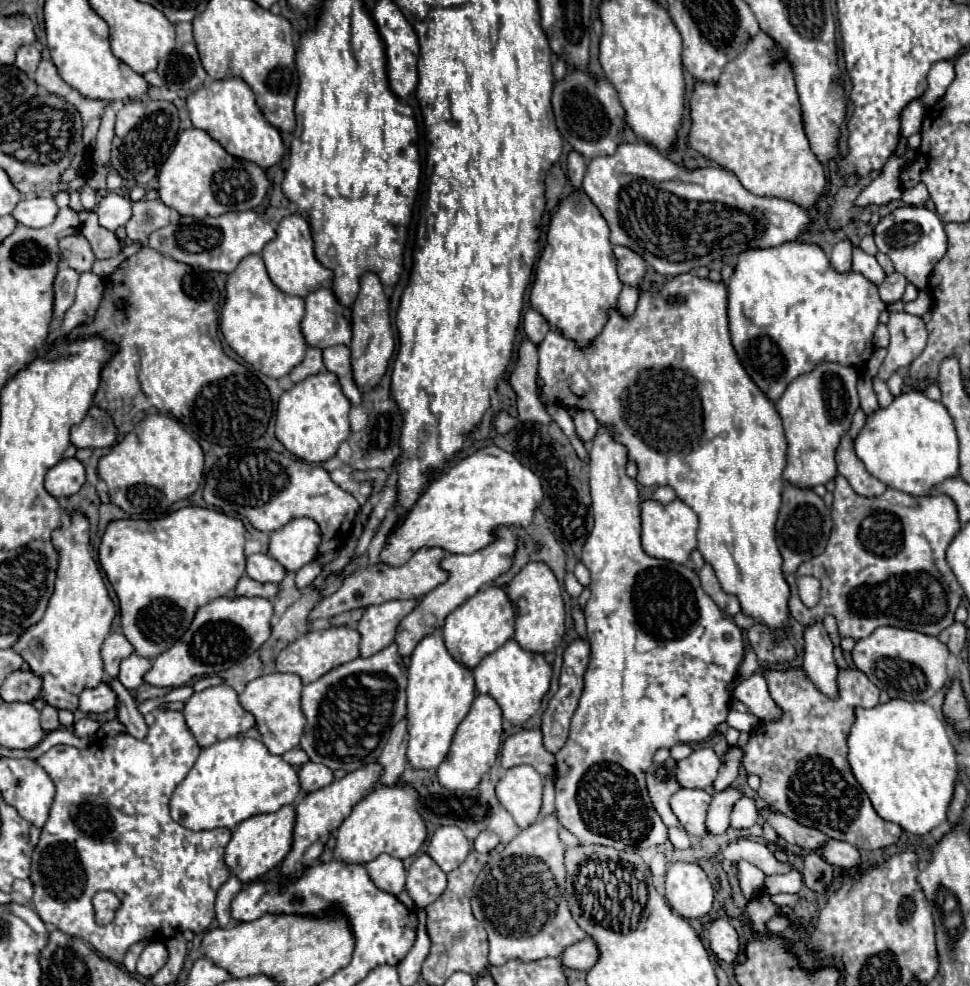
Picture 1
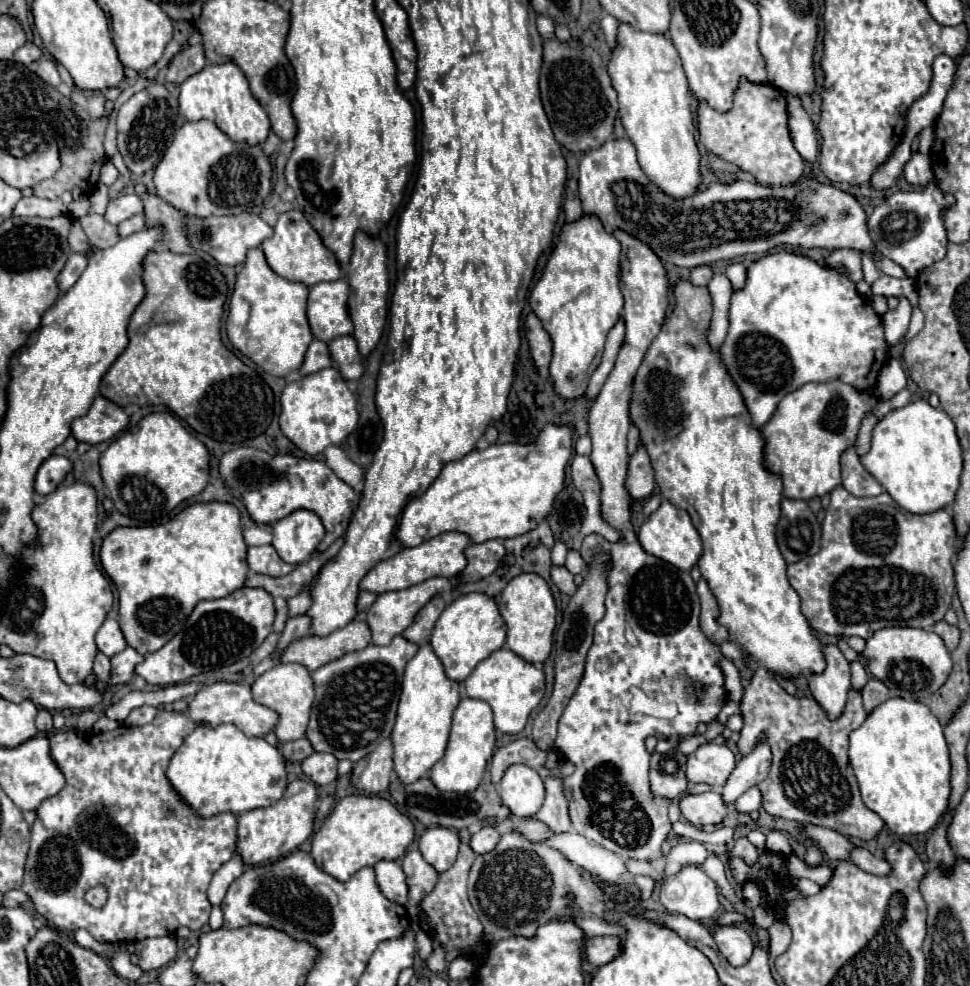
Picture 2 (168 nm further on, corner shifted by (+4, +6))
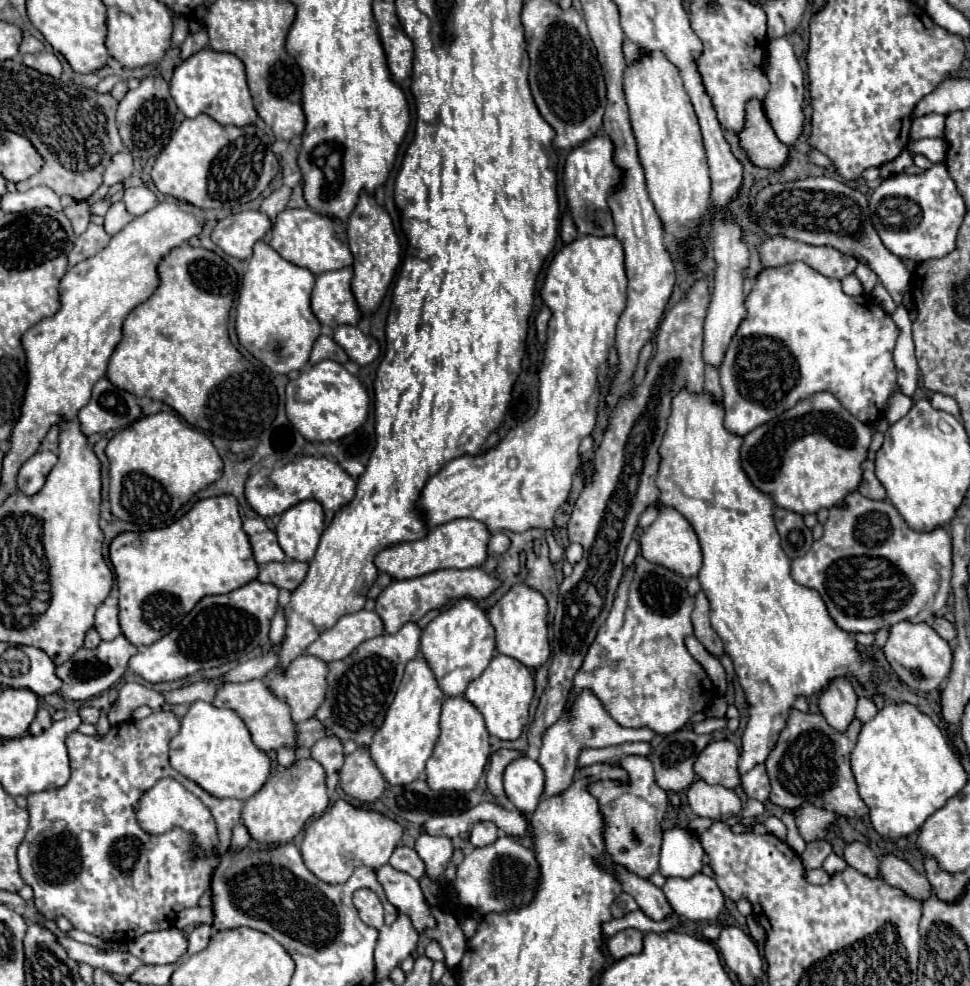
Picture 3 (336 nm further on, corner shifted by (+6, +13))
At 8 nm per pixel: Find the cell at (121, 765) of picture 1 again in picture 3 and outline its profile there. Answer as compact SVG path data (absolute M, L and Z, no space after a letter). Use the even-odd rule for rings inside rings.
M154 712L144 720L130 720L124 726L112 726L104 738L84 736L80 732L68 736L66 746L72 768L70 780L62 788L42 790L28 796L30 826L26 832L26 842L30 844L28 854L32 874L24 876L24 882L32 886L36 908L44 914L44 918L54 920L56 916L66 916L76 930L94 934L106 942L122 944L132 942L146 932L172 928L180 910L198 906L200 896L210 886L216 860L194 858L196 848L192 846L192 836L180 828L174 828L162 836L150 836L144 832L136 820L136 804L142 792L152 788L160 778L176 778L210 808L218 824L220 850L224 850L230 848L232 828L240 822L242 802L234 798L214 798L170 766L168 744L176 734L178 718L172 712Z

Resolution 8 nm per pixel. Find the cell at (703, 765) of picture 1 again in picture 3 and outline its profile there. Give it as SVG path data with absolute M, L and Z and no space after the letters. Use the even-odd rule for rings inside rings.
M714 740L706 746L706 752L698 756L694 770L704 782L734 790L740 786L738 756L740 752L730 740Z

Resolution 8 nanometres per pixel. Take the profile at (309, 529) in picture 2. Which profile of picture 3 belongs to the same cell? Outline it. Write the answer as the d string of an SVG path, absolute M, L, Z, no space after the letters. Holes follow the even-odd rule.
M304 500L280 516L276 526L278 542L292 560L310 562L324 532L324 512L320 502Z

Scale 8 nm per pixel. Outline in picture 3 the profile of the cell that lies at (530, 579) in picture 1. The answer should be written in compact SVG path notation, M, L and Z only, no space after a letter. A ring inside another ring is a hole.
M516 584L502 596L492 610L488 612L488 620L496 632L496 650L500 654L512 656L528 668L538 668L550 658L550 644L548 644L548 626L546 626L548 604L540 592L526 588L524 584Z

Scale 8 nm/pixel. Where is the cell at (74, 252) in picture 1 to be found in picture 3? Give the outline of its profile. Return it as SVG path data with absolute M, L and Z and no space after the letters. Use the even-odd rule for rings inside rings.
M74 202L72 206L68 206L64 210L64 214L68 216L68 220L72 222L72 228L74 232L80 236L88 224L90 224L90 212L88 212L88 204L86 202Z

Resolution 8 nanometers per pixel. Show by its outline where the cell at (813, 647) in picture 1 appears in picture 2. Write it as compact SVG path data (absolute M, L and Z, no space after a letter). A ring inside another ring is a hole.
M824 645L822 653L826 659L826 669L822 673L810 673L808 687L828 717L836 719L836 715L844 709L846 693L850 689L850 663L836 645Z

